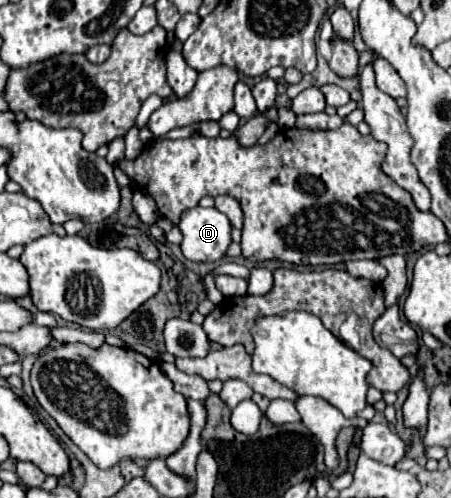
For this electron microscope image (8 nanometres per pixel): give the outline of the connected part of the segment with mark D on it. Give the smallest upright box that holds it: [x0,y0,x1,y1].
[178,206,230,262]

